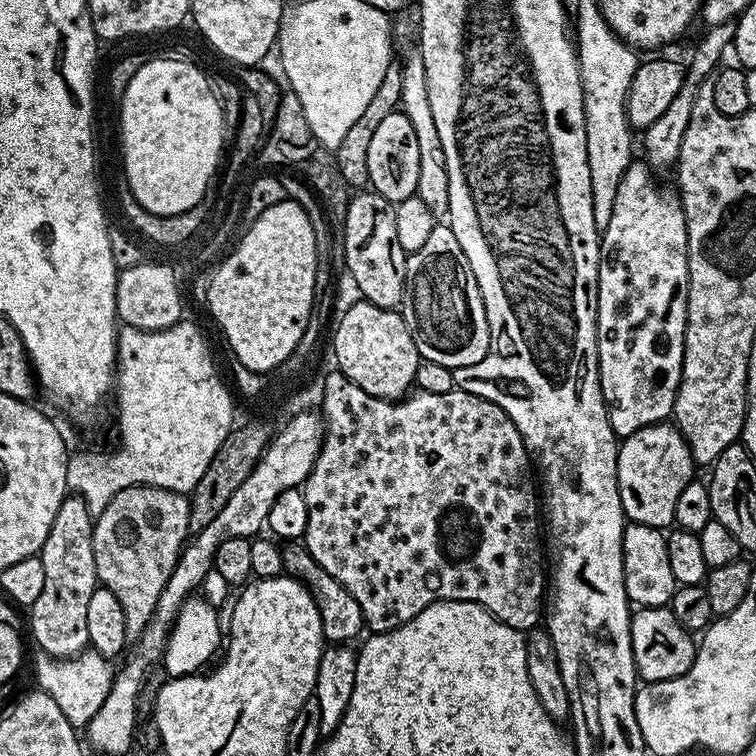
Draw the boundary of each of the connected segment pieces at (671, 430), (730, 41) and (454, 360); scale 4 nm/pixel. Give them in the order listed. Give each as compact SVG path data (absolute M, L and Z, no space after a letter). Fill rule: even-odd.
M675 423L651 424L623 437L616 453L616 477L625 517L634 524L667 529L676 519L678 498L694 479L695 472L692 471L697 471L697 468L688 440Z
M728 21L711 25L708 31L700 40L695 48L690 62L685 67L682 89L678 90L678 95L670 102L669 108L662 114L662 117L653 122L643 131L644 148L646 150L645 163L653 171L659 172L668 167L671 169L678 161L681 152L682 138L685 136L686 128L689 126L690 114L693 113L694 102L697 98L697 90L700 84L709 79L717 69L726 48L728 49L735 43L736 23ZM720 61L720 62L719 62Z
M437 223L425 245L408 253L402 315L421 361L462 370L486 358L490 334L482 294L474 270L470 270L470 262L466 262L466 254L462 254L462 246L447 223Z

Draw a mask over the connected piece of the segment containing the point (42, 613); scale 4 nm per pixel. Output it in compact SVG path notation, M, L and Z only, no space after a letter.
M83 495L65 496L58 506L58 514L54 514L50 534L46 534L46 542L38 553L46 570L46 583L42 586L42 594L38 594L38 602L34 602L30 609L32 636L39 651L49 656L77 656L89 647L86 609L90 594L94 594L98 586L92 545L93 523L94 513Z

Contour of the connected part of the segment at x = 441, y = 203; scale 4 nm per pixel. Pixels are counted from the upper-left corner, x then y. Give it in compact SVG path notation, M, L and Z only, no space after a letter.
M419 51L412 53L402 63L402 98L400 103L406 118L414 126L414 134L418 134L419 178L417 196L429 207L430 212L437 218L445 217L449 208L449 175L444 169L444 155L440 149L440 140L436 136L434 113L430 111L430 90L426 90L426 70Z

